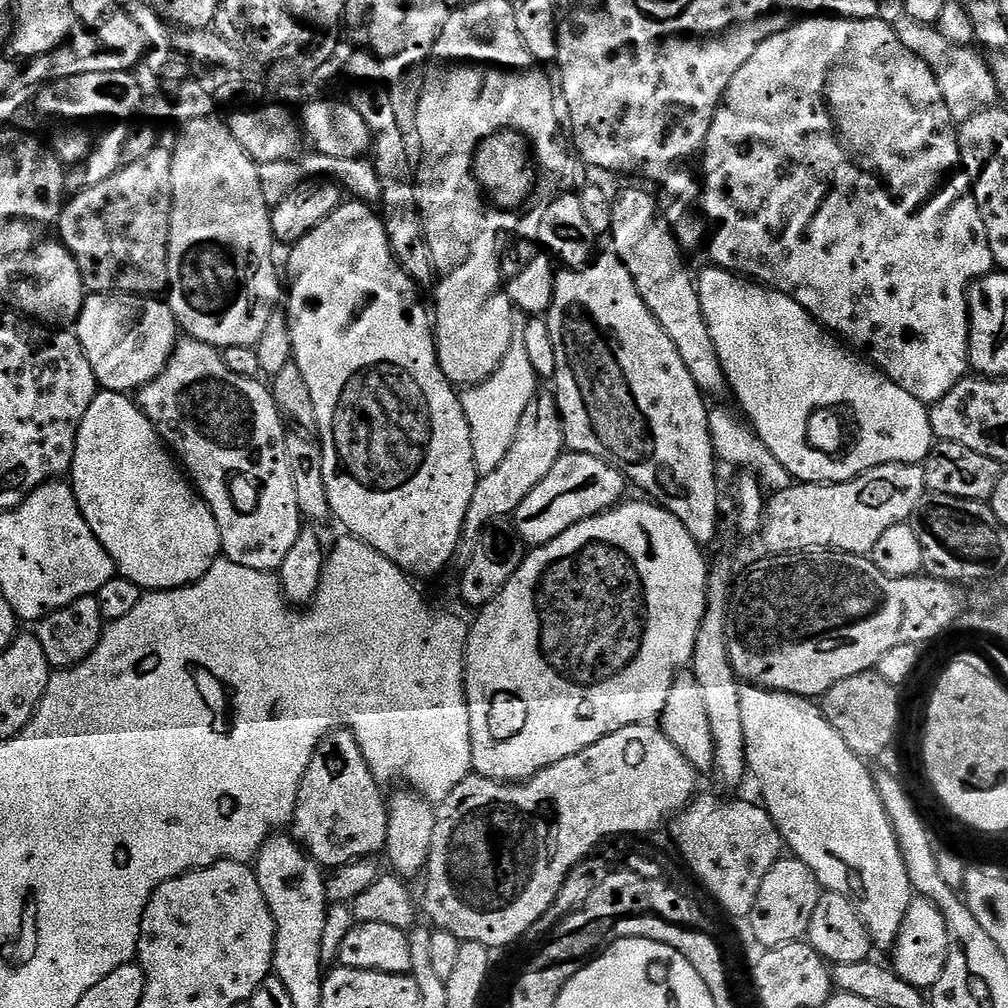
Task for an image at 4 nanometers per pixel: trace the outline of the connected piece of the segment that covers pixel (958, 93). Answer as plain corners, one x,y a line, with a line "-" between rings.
901,15
894,27
898,34
898,42
902,42
906,50
914,50
914,54
918,54
918,58
922,58
926,66
930,66
942,90
942,98
946,98
946,106
950,106
953,120
966,121
974,113
997,103
996,83
992,71
988,69
983,55
975,47
959,48
957,44
946,42
946,38
942,38
940,31
933,25
914,22
914,18
905,15

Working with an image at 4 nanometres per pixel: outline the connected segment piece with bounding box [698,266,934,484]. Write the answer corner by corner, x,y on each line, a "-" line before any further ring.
708,266
704,273
699,273
698,287
702,302
702,314
706,318
706,326
710,326
710,338
714,338
714,350
718,350
718,358
722,362
722,370
728,379
731,395
733,397
736,395
736,400
740,403
741,408
739,411
743,413
747,423
751,425
756,435
764,443
766,450
770,450
770,454
774,454
774,458
778,458
778,462
782,462
785,470
792,475
793,481
801,484
841,484
854,479
855,476
862,476
865,472
874,470
878,466
920,464
928,457
934,443
928,417
929,405
914,398
914,394
906,394
906,390
902,390
902,386
898,386
891,378
884,375
875,364
845,347
808,311
802,306
798,306
798,302
794,302
794,298
776,292
773,288
766,288
763,284
755,283
745,277
737,276
734,272
727,272
725,268
715,266

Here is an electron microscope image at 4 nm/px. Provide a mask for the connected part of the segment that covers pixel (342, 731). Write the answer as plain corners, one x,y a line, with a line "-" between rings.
337,728
334,732
329,732
328,735
323,736
318,742
318,746
314,750
314,754
310,758
310,766
306,766
306,774
302,778
302,782
298,786
298,798
296,799
296,809
292,815
290,821
291,835
295,837
298,844
305,852
308,853
313,860
325,869
331,870
342,866
343,864
349,864
355,860
367,860
369,858
376,858
385,851
388,842
388,806
386,803
385,793
382,791
382,785
379,780
374,778
371,766
366,762
366,758
362,754
362,750
358,746
358,742
354,738
354,734
348,731
347,728

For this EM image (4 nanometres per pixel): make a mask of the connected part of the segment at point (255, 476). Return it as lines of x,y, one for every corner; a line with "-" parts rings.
180,338
162,374
139,389
138,403
182,465
189,481
210,506
214,522
218,522
223,559
259,572
279,570
294,542
298,542
302,517
298,494
294,494
294,482
290,479
290,466
286,463
289,433
284,432
286,421
274,402
271,387
263,379
251,380
234,374
226,366
221,349
206,342

